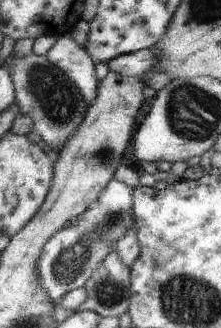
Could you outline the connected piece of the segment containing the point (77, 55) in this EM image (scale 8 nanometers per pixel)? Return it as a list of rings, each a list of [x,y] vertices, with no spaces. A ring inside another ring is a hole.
[[[64,33],[58,37],[57,42],[51,47],[46,56],[53,65],[64,71],[66,76],[76,85],[88,107],[92,106],[97,99],[101,81],[97,77],[96,64],[87,53],[87,50],[80,47],[68,33]]]

